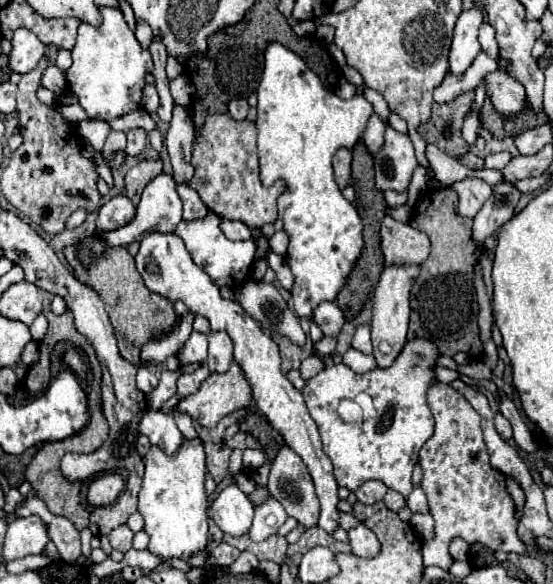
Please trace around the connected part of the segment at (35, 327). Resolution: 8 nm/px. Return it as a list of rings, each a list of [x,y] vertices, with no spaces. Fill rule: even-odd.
[[[41,313],[38,318],[36,318],[33,324],[29,327],[33,340],[40,341],[44,338],[48,329],[48,320]]]

